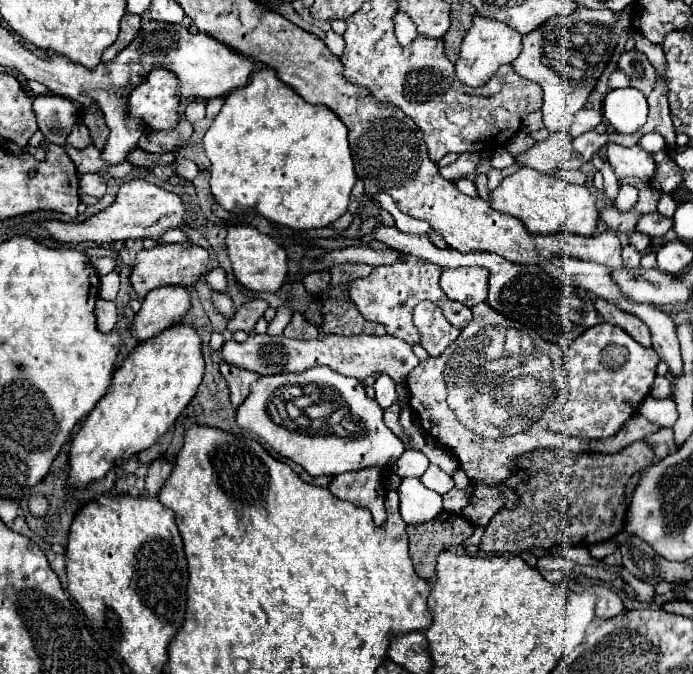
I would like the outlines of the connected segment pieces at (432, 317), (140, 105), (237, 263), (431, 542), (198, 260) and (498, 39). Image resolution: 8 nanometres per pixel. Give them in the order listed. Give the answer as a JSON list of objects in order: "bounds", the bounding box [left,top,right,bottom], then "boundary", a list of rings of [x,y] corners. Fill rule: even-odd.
[{"bounds":[414,301,460,357],"boundary":[[[422,301],[420,305],[416,305],[414,309],[414,325],[418,327],[422,341],[420,345],[428,351],[430,357],[438,357],[444,353],[444,349],[454,343],[454,339],[458,339],[460,329],[452,327],[442,311],[430,303],[430,301]]]},{"bounds":[130,69,178,131],"boundary":[[[154,69],[130,95],[130,117],[142,119],[156,131],[172,131],[178,125],[178,79],[170,71]]]},{"bounds":[226,225,288,291],"boundary":[[[232,225],[226,235],[226,249],[234,277],[250,291],[278,291],[288,275],[288,255],[272,237],[260,233],[252,225]]]},{"bounds":[408,511,474,583],"boundary":[[[442,511],[436,519],[422,525],[408,525],[410,559],[414,571],[432,583],[436,579],[436,555],[450,545],[462,545],[474,531],[474,525],[458,513]]]},{"bounds":[130,243,208,299],"boundary":[[[168,243],[168,245],[156,245],[152,249],[142,249],[136,257],[136,263],[132,267],[130,283],[140,299],[146,297],[148,291],[156,287],[166,287],[166,285],[180,285],[180,287],[190,287],[200,275],[204,275],[208,269],[208,251],[190,245],[190,243]]]},{"bounds":[456,15,522,87],"boundary":[[[476,15],[460,47],[460,59],[456,61],[456,77],[470,87],[480,87],[498,71],[500,65],[512,63],[518,57],[520,43],[522,43],[522,35],[516,29],[508,27],[502,21]]]}]

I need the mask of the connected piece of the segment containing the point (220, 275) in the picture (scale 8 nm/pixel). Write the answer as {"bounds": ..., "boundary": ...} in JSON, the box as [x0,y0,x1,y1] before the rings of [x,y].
{"bounds":[206,267,226,291],"boundary":[[[214,267],[206,273],[206,283],[210,285],[210,289],[214,291],[226,291],[226,273],[220,267]]]}

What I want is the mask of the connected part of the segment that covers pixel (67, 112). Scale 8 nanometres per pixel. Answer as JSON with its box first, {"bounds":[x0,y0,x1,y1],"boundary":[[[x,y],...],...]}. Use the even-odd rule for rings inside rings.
{"bounds":[34,95,78,145],"boundary":[[[58,95],[34,97],[34,113],[44,139],[52,145],[66,145],[66,137],[78,123],[78,107],[72,99]]]}

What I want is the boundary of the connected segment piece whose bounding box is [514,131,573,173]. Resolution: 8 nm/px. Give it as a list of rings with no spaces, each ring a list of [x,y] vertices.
[[[552,131],[546,141],[536,143],[526,153],[514,157],[514,161],[522,167],[538,169],[544,173],[554,173],[560,164],[572,153],[572,137],[568,132]]]

